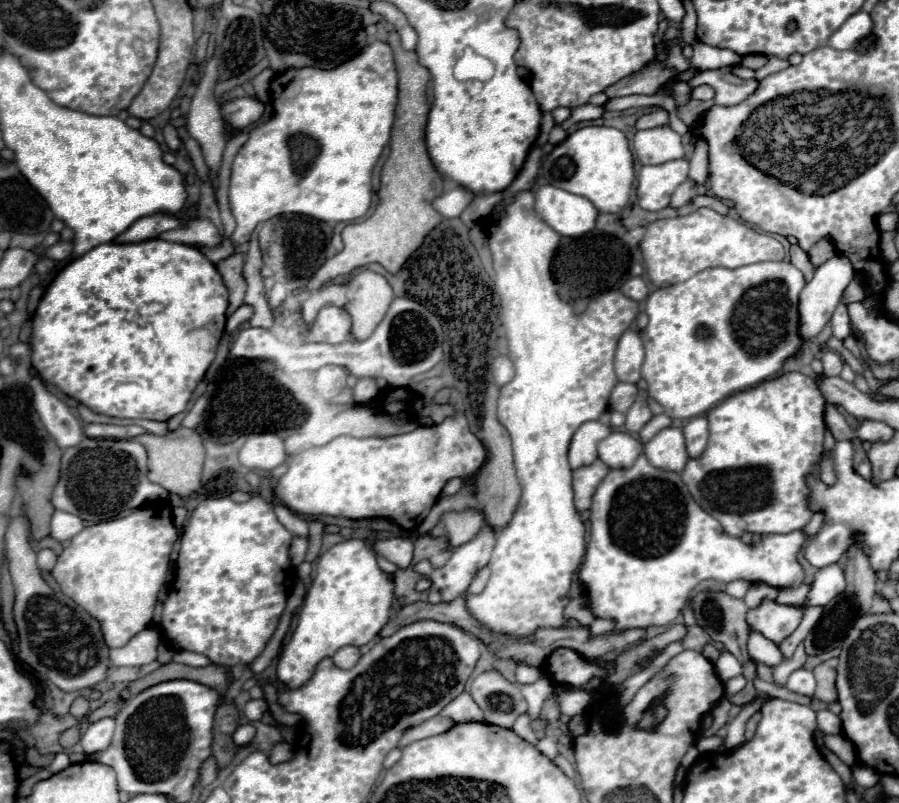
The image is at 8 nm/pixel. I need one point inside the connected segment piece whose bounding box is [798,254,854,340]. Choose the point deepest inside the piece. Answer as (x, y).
(821, 295)

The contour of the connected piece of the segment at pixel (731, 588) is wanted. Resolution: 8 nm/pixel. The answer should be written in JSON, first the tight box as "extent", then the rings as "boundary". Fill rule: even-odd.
{"extent":[726,580,752,598],"boundary":[[[734,580],[734,582],[730,582],[728,586],[726,586],[726,592],[730,594],[730,596],[734,596],[734,598],[744,598],[744,594],[746,594],[746,590],[752,586],[752,582],[748,582],[748,580]]]}

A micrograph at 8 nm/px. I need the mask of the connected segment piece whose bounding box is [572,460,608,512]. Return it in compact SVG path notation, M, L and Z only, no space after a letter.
M600 460L578 468L572 472L572 488L574 488L574 506L578 512L584 512L590 508L592 494L600 480L608 474L608 466Z

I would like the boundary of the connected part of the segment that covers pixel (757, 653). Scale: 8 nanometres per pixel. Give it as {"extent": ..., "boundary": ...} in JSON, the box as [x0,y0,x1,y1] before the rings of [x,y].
{"extent":[748,632,782,666],"boundary":[[[752,632],[748,638],[748,654],[754,662],[762,662],[766,666],[778,666],[782,662],[782,654],[778,646],[766,640],[760,632]]]}

